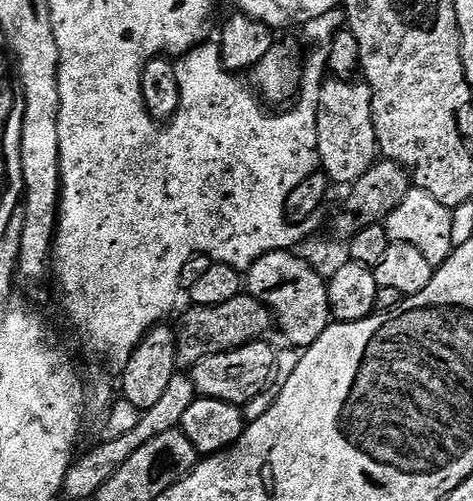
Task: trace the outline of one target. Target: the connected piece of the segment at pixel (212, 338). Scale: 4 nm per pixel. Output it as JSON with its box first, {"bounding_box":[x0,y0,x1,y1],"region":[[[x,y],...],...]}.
{"bounding_box":[176,293,271,369],"region":[[[242,293],[223,305],[210,307],[190,306],[189,312],[181,319],[181,324],[176,324],[177,333],[177,361],[182,368],[192,369],[203,357],[211,357],[215,353],[227,353],[231,349],[239,349],[248,343],[256,343],[266,338],[269,327],[271,331],[271,316],[268,307],[264,307],[254,295]]]}

